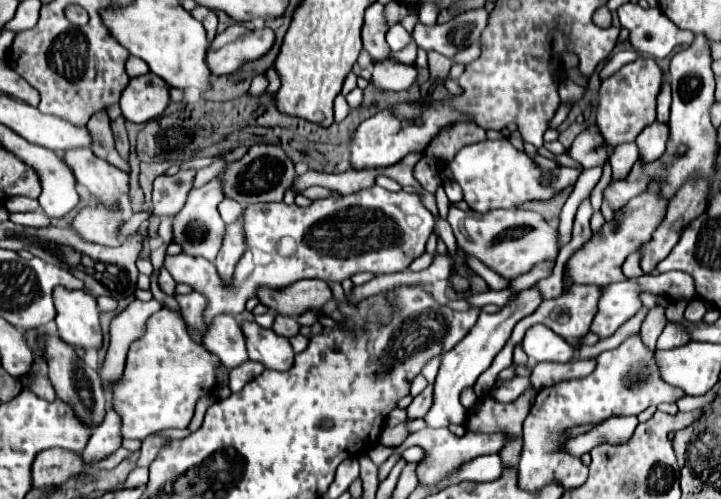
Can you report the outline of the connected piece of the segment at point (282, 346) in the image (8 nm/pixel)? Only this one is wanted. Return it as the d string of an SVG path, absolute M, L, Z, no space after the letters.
M243 323L243 333L247 339L249 359L263 363L265 369L289 371L295 361L295 351L287 337L275 335L271 329L263 329L257 323Z

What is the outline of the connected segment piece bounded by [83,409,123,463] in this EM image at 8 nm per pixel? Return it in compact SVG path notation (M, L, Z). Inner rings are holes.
M109 409L107 411L107 417L103 421L103 425L93 431L87 447L83 449L83 457L91 463L93 459L101 459L101 457L107 457L111 455L115 449L121 447L121 419L119 415L115 413L115 409Z

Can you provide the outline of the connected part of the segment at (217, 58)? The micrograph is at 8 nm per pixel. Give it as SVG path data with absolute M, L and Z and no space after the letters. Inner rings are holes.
M241 23L227 27L211 41L207 51L207 65L213 75L235 73L241 65L265 55L275 41L271 29L251 31Z

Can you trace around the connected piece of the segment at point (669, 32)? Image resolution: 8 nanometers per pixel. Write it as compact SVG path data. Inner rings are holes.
M625 3L617 13L621 25L631 31L629 39L633 47L645 55L653 55L655 59L667 57L677 45L691 45L695 41L693 31L675 27L659 7L643 9L637 3Z

